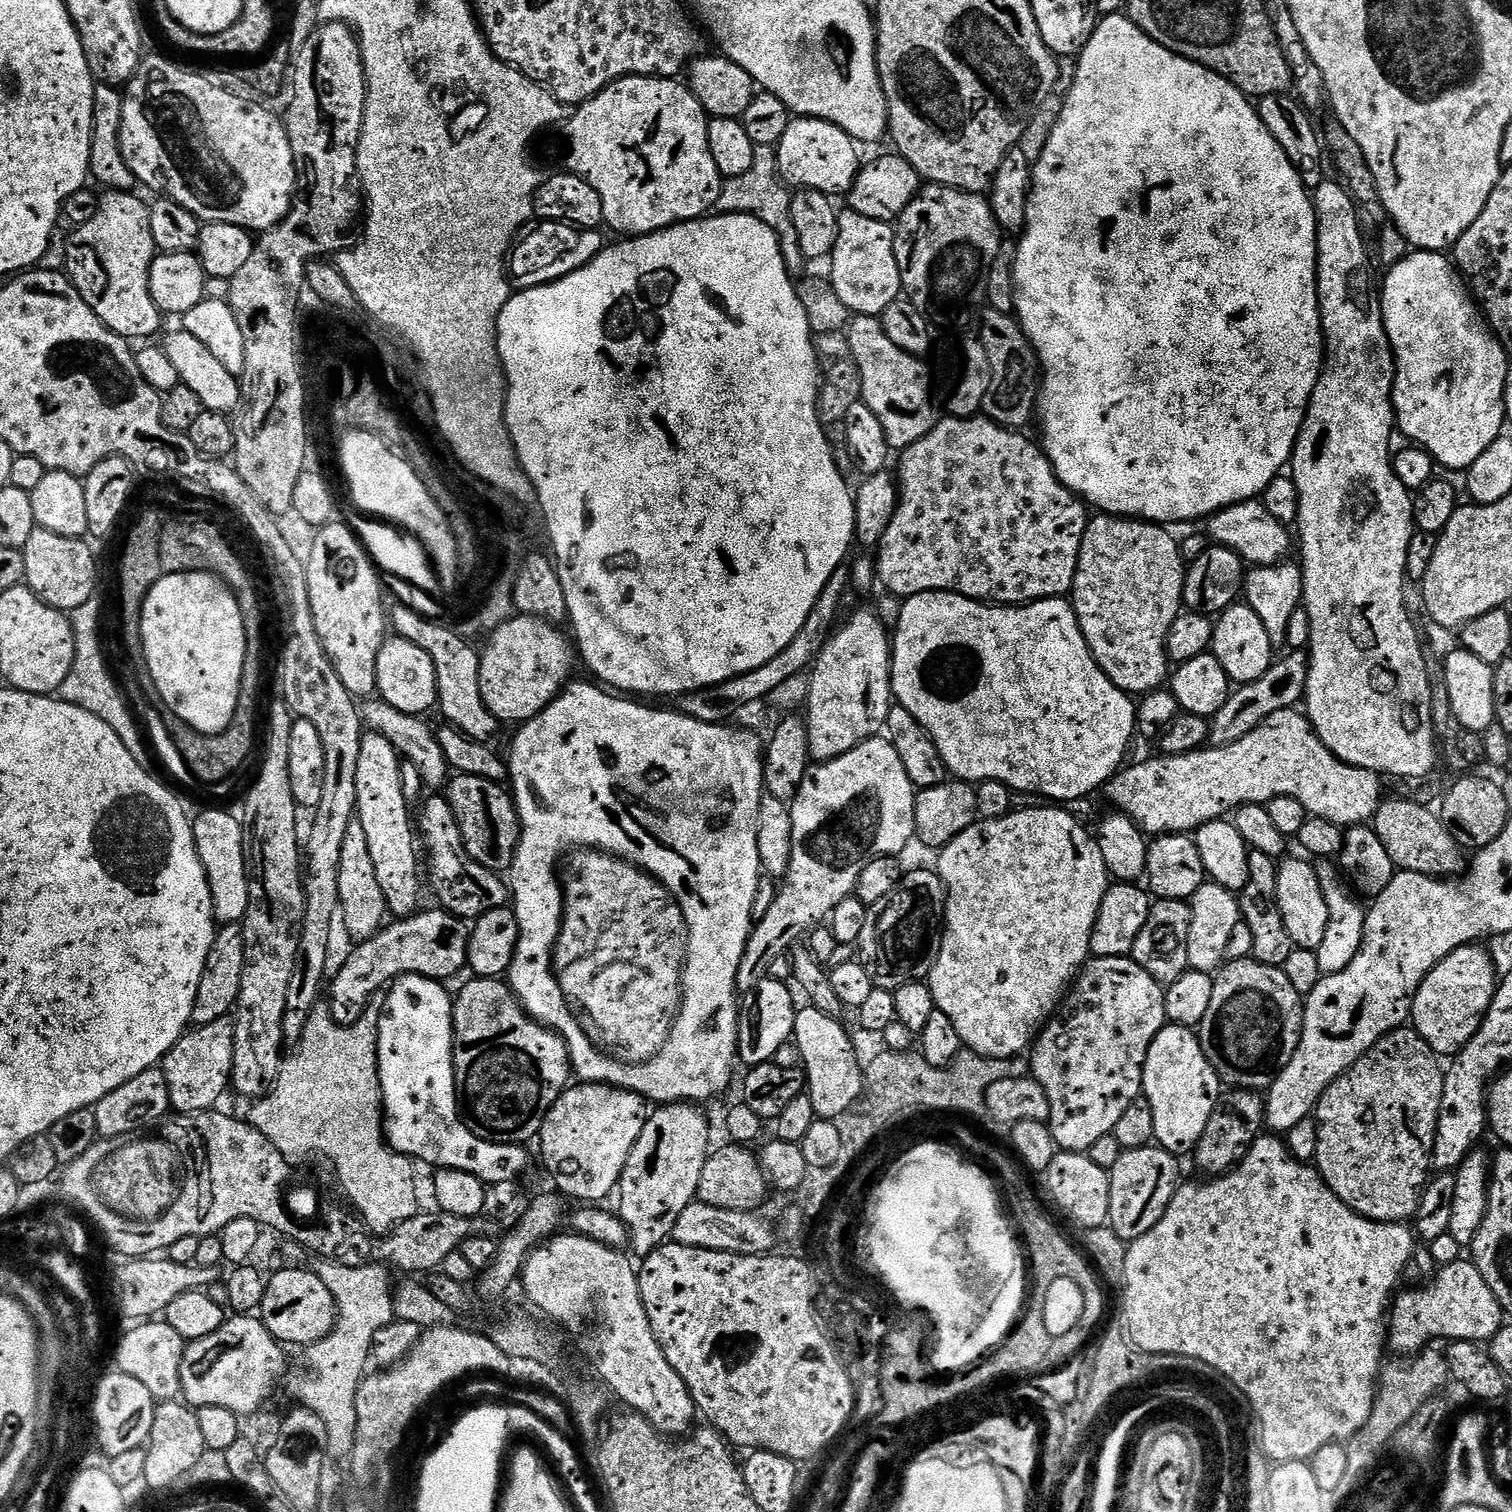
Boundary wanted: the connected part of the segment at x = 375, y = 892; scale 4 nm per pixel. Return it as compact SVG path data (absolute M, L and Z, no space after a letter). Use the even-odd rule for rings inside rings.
M353 819L350 822L350 826L346 826L346 839L342 841L342 862L338 862L338 898L340 899L340 911L339 915L344 916L344 928L353 936L353 941L359 942L361 940L368 940L371 936L376 935L381 928L385 927L386 919L389 915L388 907L386 906L386 894L382 894L382 886L378 882L378 874L374 874L374 862L370 859L370 842L366 842L366 830L362 830L362 822L358 819Z

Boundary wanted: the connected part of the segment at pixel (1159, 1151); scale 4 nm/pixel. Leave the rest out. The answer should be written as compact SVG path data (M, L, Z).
M1159 1146L1129 1148L1118 1158L1110 1170L1110 1214L1108 1224L1116 1232L1116 1238L1131 1242L1142 1238L1166 1214L1181 1179L1177 1157Z

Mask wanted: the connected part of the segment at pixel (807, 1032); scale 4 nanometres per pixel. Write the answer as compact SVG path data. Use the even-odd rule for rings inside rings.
M804 1006L796 1013L794 1022L794 1045L800 1051L802 1067L806 1073L806 1095L814 1102L817 1117L833 1121L843 1112L851 1112L857 1107L864 1094L865 1069L860 1069L856 1048L848 1037L840 1020L822 1014L822 1010Z

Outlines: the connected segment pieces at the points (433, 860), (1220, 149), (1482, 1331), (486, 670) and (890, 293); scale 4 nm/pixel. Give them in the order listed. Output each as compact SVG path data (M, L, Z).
M432 794L432 797L429 798L428 801L425 802L424 805L421 806L420 808L420 816L418 812L418 832L419 835L422 837L422 848L424 851L424 848L426 851L428 851L428 880L426 876L426 884L428 887L428 884L430 887L432 887L432 892L434 895L436 895L436 900L441 909L445 912L450 912L452 913L453 916L458 916L460 917L461 920L465 922L472 922L475 921L477 916L481 916L483 912L489 912L490 910L494 910L495 908L503 908L505 905L509 903L510 900L510 888L507 883L504 884L499 875L497 873L494 873L490 871L486 866L482 866L478 862L474 862L474 858L470 858L470 854L466 850L466 846L462 842L462 834L460 833L460 827L458 826L458 818L454 818L454 810L450 805L448 805L448 797L447 795L444 794Z
M1105 15L1092 31L1088 45L1079 53L1075 65L1076 77L1072 79L1072 89L1063 97L1064 105L1060 108L1060 117L1057 118L1040 157L1035 157L1034 160L1032 190L1028 194L1028 223L1019 237L1020 249L1016 252L1016 269L1012 272L1012 284L1016 287L1014 312L1019 319L1020 329L1032 343L1042 373L1038 385L1038 424L1040 420L1040 432L1044 435L1042 447L1057 478L1075 492L1085 505L1093 509L1096 507L1101 513L1146 520L1161 526L1184 524L1187 520L1204 522L1223 508L1263 497L1266 486L1270 486L1270 482L1274 482L1274 478L1289 467L1292 451L1296 449L1296 439L1308 414L1312 391L1318 382L1320 371L1324 368L1324 328L1320 324L1320 295L1316 293L1316 206L1309 189L1304 187L1300 172L1290 162L1286 150L1278 146L1274 134L1266 130L1253 101L1217 72L1202 67L1198 62L1182 58L1166 50L1166 46L1154 42L1127 15Z
M1471 1259L1456 1260L1443 1268L1444 1265L1421 1288L1412 1288L1404 1293L1401 1291L1391 1301L1386 1344L1391 1351L1393 1348L1397 1352L1397 1357L1413 1357L1433 1342L1438 1342L1434 1340L1440 1339L1444 1342L1488 1342L1505 1327L1504 1307L1498 1298L1494 1298L1494 1290L1486 1286L1486 1278L1482 1278Z
M516 614L491 633L492 641L482 648L480 658L480 689L482 702L497 721L509 720L513 726L519 726L526 720L533 720L550 701L560 695L562 689L569 683L568 675L572 672L574 648L569 637L567 640L559 631L561 629L557 625L548 623L547 620Z
M851 210L840 212L838 238L830 257L832 286L845 306L856 316L883 317L884 312L901 299L901 263L894 254L896 233L892 224L866 218Z

